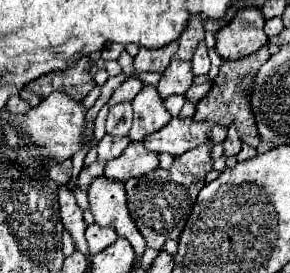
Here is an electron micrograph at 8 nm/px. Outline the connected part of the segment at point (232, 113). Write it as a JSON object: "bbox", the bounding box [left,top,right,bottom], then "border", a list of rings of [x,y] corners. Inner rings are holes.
{"bbox":[193,46,269,148],"border":[[[263,46],[257,52],[253,52],[251,56],[245,56],[241,60],[233,60],[233,62],[223,62],[221,70],[219,70],[219,76],[215,78],[211,90],[197,102],[197,110],[195,110],[193,120],[195,122],[213,120],[213,122],[219,122],[223,126],[231,126],[233,124],[237,128],[237,132],[239,132],[239,138],[245,144],[257,148],[259,134],[255,130],[255,118],[251,114],[251,104],[249,104],[249,98],[247,98],[247,88],[251,86],[259,66],[263,62],[267,62],[267,58],[269,58],[269,50],[267,50],[267,46]]]}

